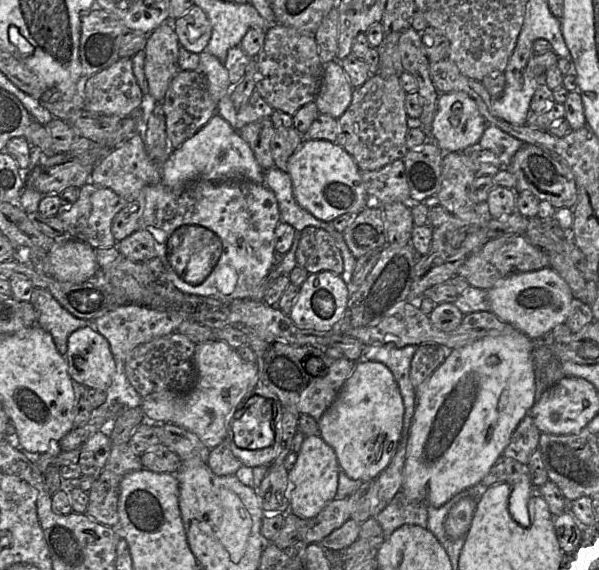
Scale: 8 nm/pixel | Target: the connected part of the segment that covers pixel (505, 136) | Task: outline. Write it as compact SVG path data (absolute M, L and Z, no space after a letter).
M489 124L484 130L479 145L483 149L494 152L500 159L502 167L508 167L512 157L524 143L498 126Z

